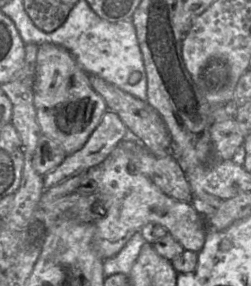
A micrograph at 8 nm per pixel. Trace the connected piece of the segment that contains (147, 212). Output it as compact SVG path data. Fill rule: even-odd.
M132 138L122 140L94 170L97 193L105 208L105 214L94 223L93 247L103 261L114 257L128 240L148 223L164 226L168 234L178 241L185 251L199 252L205 243L207 229L204 218L191 202L177 201L163 193L148 177L129 169Z

